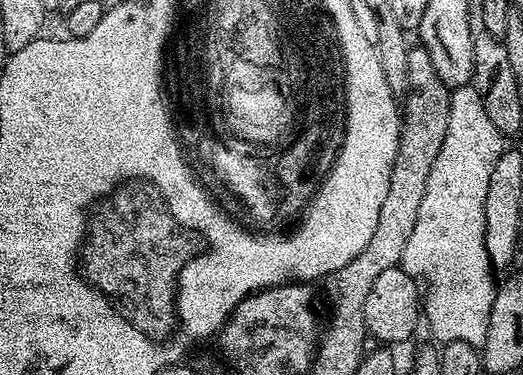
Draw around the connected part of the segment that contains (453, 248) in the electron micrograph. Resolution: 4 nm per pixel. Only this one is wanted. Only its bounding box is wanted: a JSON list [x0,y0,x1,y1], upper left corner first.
[399,84,506,350]

